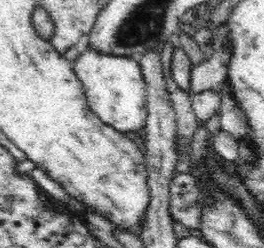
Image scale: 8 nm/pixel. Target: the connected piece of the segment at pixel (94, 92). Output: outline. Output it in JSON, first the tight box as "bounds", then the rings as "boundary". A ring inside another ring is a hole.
{"bounds":[73,47,147,132],"boundary":[[[84,47],[74,59],[73,68],[82,82],[88,107],[100,120],[122,132],[137,131],[146,125],[147,83],[135,58],[110,55],[92,47]]]}

